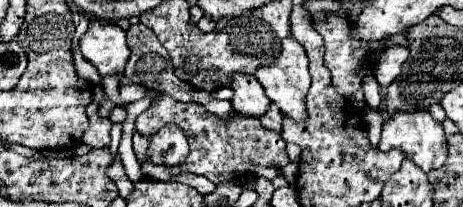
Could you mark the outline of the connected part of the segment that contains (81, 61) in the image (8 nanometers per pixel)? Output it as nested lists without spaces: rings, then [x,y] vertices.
[[[74,43],[74,47],[72,47],[72,53],[74,53],[74,65],[76,65],[78,75],[80,75],[82,79],[88,79],[90,83],[98,85],[98,79],[100,79],[98,69],[96,69],[94,65],[90,65],[90,63],[82,57],[82,53],[80,53],[80,49],[78,49],[78,45],[76,45],[76,43]]]

